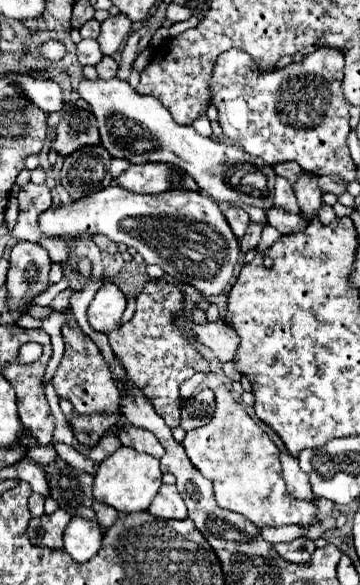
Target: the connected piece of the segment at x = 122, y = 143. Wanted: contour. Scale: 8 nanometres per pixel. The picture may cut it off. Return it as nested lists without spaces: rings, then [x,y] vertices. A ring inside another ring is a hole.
[[[117,76],[111,80],[81,80],[79,96],[93,108],[99,124],[101,144],[111,152],[111,156],[127,158],[131,164],[169,162],[185,170],[215,202],[243,202],[263,210],[273,208],[273,166],[267,166],[259,158],[245,154],[245,150],[241,150],[239,146],[227,146],[223,142],[203,138],[191,126],[179,126],[157,98],[139,96],[129,86],[129,82]],[[239,172],[263,174],[267,178],[265,188],[259,190],[257,186],[251,186],[251,180],[245,178],[241,178],[239,182]]]

